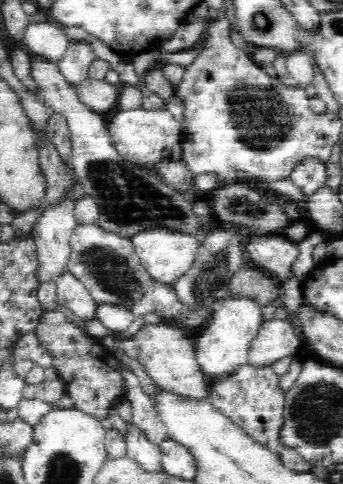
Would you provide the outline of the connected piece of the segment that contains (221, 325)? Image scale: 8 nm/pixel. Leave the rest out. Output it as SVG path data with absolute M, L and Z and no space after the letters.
M233 294L225 295L223 299L219 299L214 303L215 313L211 317L211 321L201 334L194 339L195 354L199 364L207 375L209 381L215 376L230 374L238 367L248 363L248 353L251 349L252 341L258 334L258 331L263 323L263 306L257 300L250 296L237 296Z

